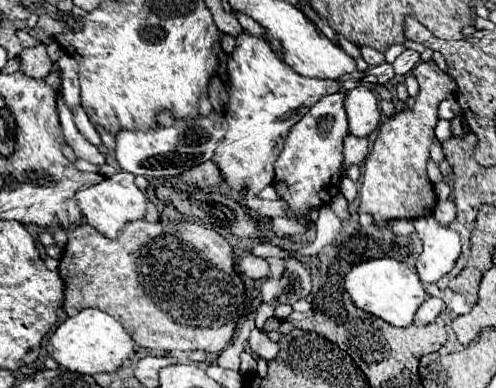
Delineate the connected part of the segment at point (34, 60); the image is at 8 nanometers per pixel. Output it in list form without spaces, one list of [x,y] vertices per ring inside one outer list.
[[[38,44],[32,48],[22,50],[20,54],[20,70],[32,78],[46,78],[54,68],[54,62],[50,60],[46,46]]]

